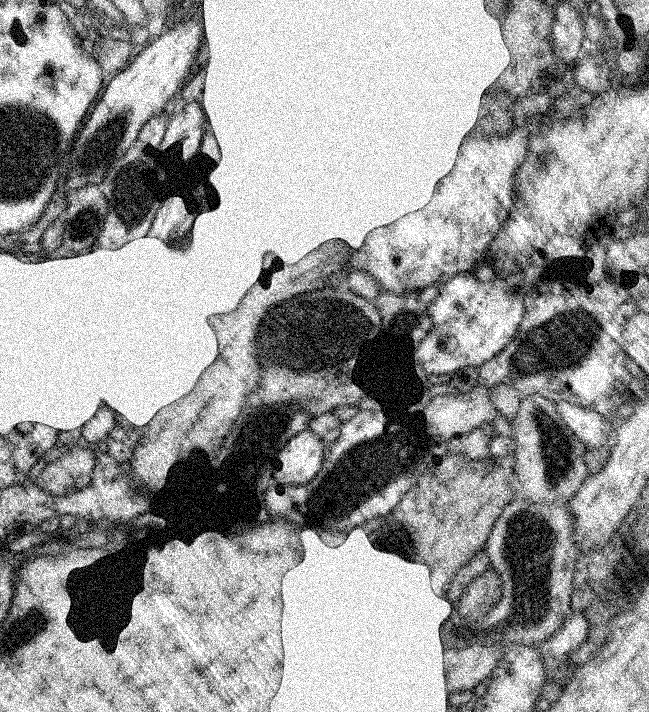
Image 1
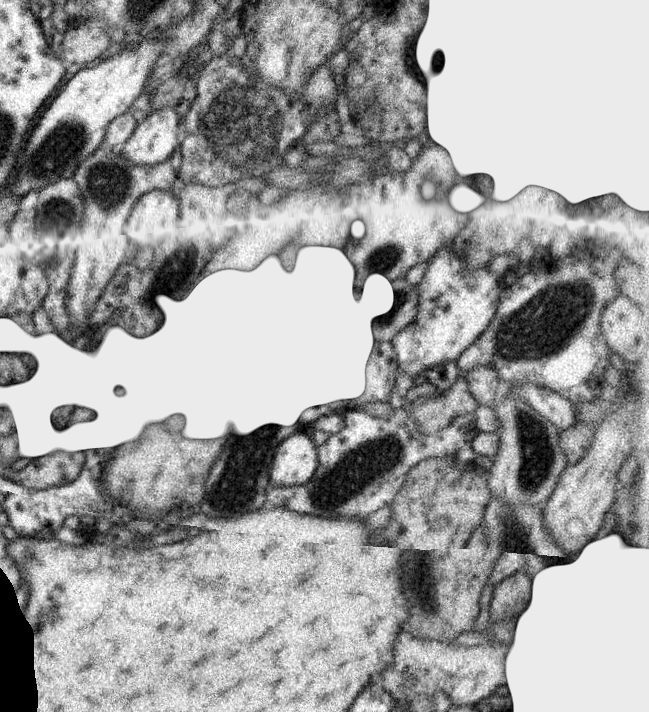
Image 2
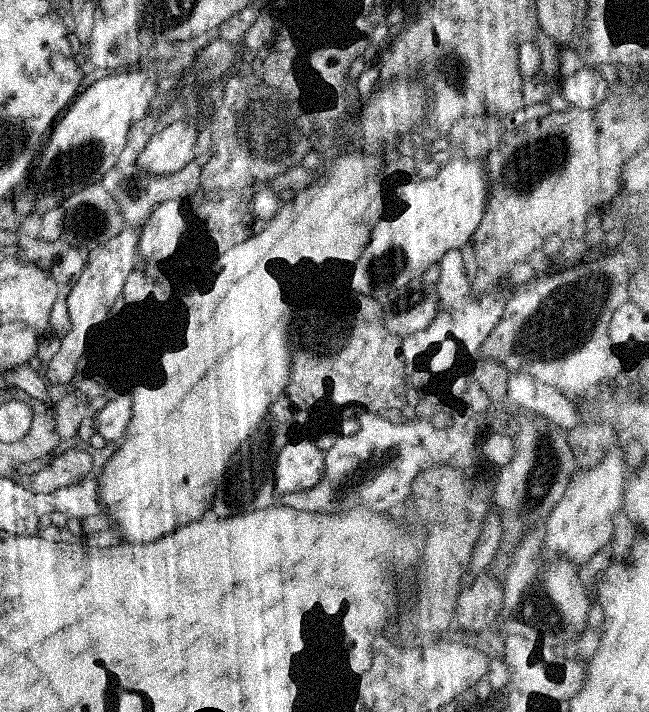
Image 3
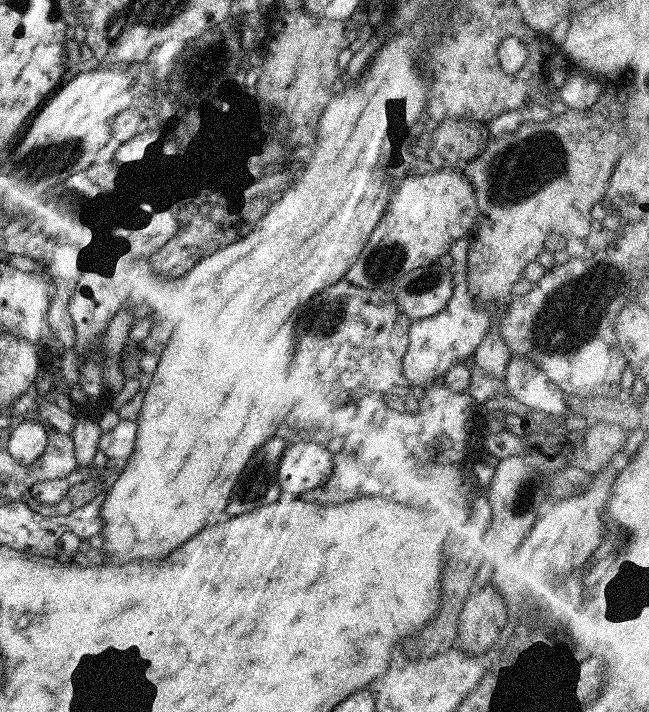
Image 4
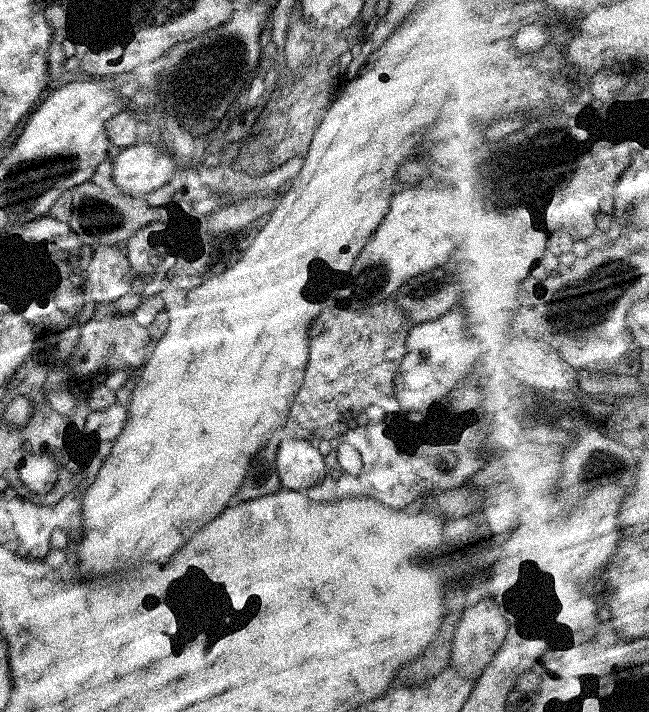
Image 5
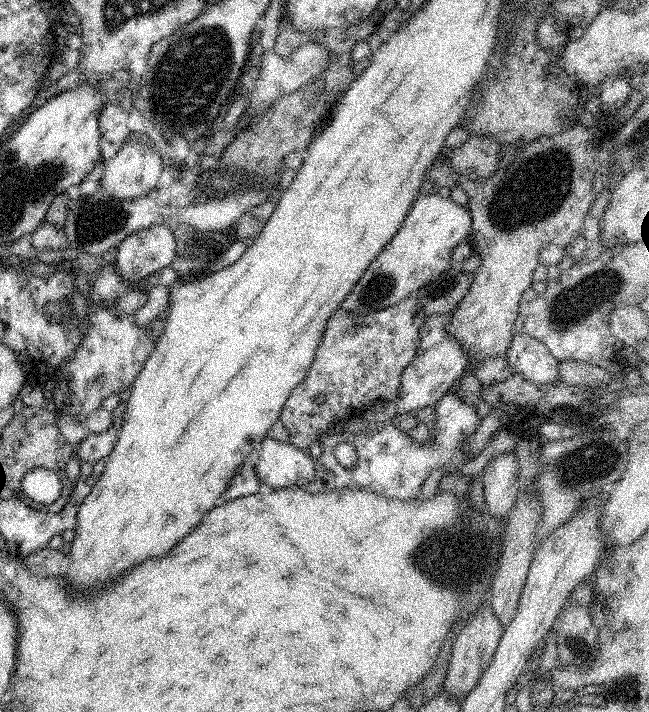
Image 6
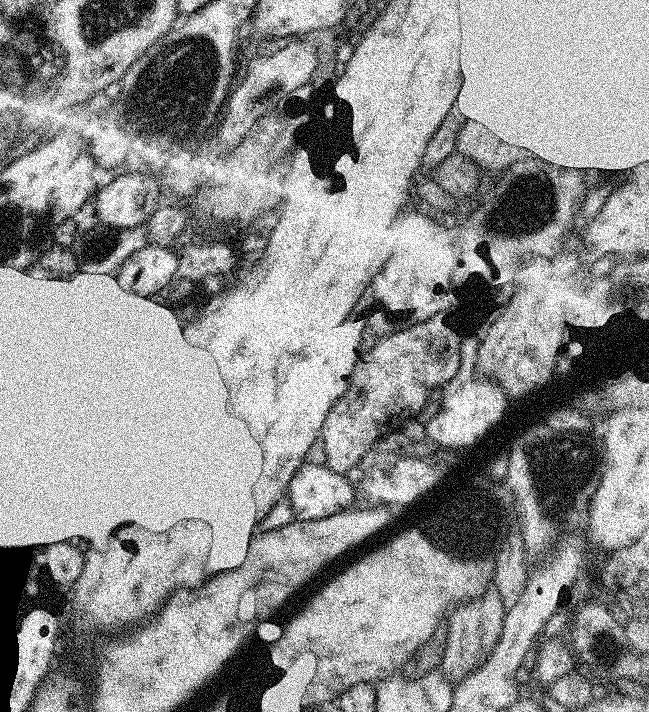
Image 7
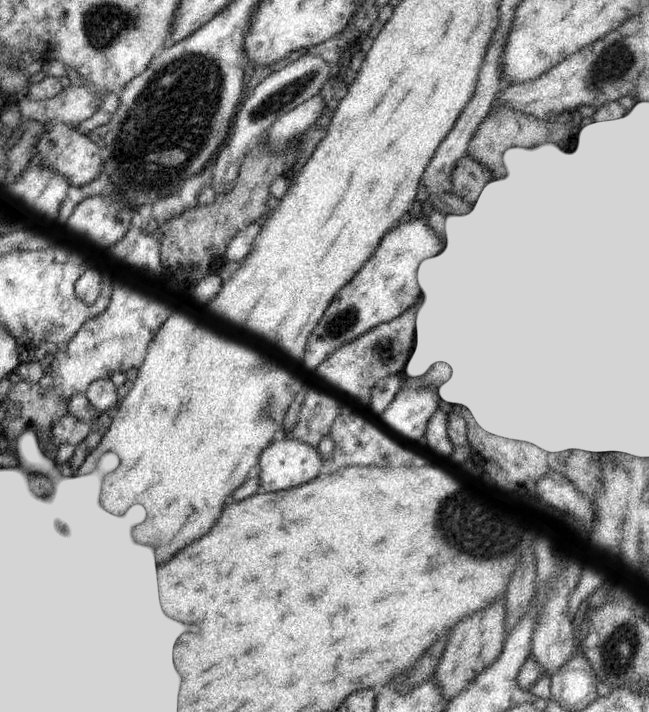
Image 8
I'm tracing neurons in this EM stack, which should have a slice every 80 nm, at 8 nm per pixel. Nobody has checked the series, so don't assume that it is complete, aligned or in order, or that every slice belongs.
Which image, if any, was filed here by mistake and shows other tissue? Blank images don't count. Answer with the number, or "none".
none

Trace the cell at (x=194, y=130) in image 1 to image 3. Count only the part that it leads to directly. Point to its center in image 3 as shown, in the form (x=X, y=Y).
(x=174, y=149)

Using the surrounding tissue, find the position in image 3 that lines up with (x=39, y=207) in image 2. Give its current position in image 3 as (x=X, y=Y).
(x=66, y=209)

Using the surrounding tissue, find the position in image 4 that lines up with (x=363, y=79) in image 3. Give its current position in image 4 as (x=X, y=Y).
(x=349, y=78)

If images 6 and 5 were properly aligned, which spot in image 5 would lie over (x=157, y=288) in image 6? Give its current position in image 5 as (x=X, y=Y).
(x=158, y=288)

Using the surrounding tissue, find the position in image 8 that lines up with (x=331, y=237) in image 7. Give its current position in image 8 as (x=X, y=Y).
(x=309, y=243)

